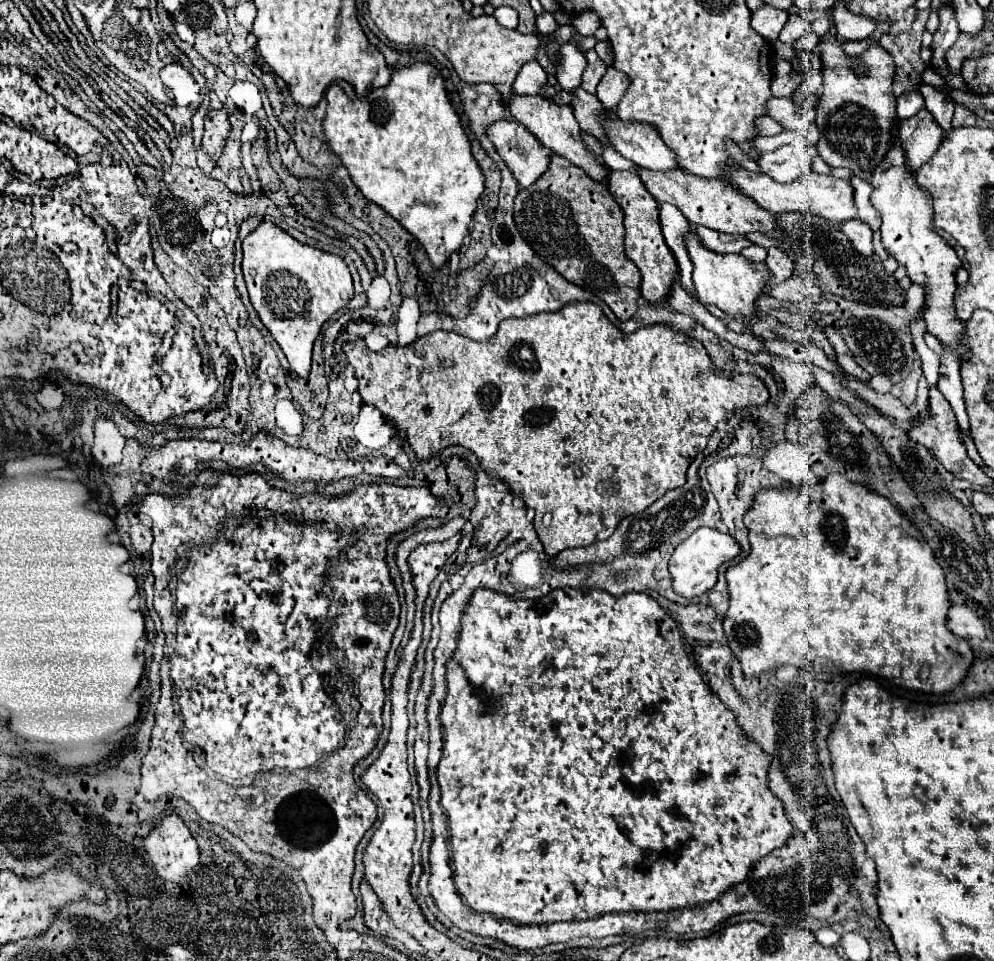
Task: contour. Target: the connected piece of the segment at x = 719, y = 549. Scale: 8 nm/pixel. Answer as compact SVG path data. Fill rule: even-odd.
M698 528L690 538L686 538L682 544L676 546L674 554L670 556L668 570L674 582L674 592L686 598L696 598L710 588L714 588L718 578L718 568L736 556L740 556L740 546L730 534L722 534L714 528Z

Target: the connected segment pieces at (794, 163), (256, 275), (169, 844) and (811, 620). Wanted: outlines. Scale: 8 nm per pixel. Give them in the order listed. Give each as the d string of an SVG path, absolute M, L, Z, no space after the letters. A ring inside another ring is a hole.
M782 146L774 152L762 152L756 162L760 170L770 178L774 178L776 182L792 182L798 176L808 174L812 170L812 164L808 158L802 160L802 166L800 166L800 158L792 146Z
M262 222L248 234L242 242L242 250L242 274L254 310L286 354L292 370L296 370L298 376L308 378L312 346L322 324L338 310L346 308L354 296L348 266L334 254L300 244L270 222Z
M168 816L164 818L146 838L144 838L144 850L150 856L156 874L162 880L168 880L176 886L182 886L184 882L188 882L190 872L194 872L202 862L200 862L200 850L198 844L194 840L194 836L190 834L188 826L178 818L178 816Z
M830 474L824 482L814 484L814 486L804 486L804 488L780 488L780 490L762 490L752 508L744 516L744 524L748 526L748 540L750 540L750 556L742 560L738 566L730 566L726 570L726 580L728 580L728 594L730 594L730 608L724 618L724 634L728 638L730 650L736 656L736 660L742 666L744 678L758 678L764 672L776 670L780 666L796 666L806 672L866 672L878 678L884 678L892 682L898 688L910 690L910 692L924 692L924 694L934 694L934 696L944 696L950 694L950 690L958 688L964 678L968 676L968 670L974 662L974 652L970 644L964 638L956 638L946 628L948 620L948 610L950 610L950 600L946 594L946 580L944 572L934 560L934 554L930 546L922 540L920 532L898 512L896 506L892 506L886 498L856 486L848 482L842 474Z

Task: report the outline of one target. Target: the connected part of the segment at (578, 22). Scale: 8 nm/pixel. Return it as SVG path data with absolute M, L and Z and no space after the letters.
M584 12L584 14L576 14L572 18L572 26L582 34L582 36L592 36L598 28L600 28L600 20L596 14L592 12Z

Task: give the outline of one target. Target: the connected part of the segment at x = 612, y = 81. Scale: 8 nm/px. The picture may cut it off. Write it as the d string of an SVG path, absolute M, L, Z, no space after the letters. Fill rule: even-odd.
M610 66L598 84L598 100L604 104L604 108L614 110L620 104L622 96L626 94L628 86L630 78L624 72Z

